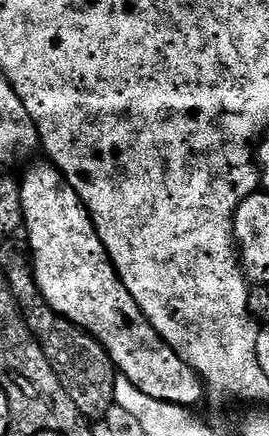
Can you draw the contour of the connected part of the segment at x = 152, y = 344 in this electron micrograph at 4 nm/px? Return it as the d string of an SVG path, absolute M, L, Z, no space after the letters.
M41 162L29 164L31 167L26 176L21 176L20 184L24 238L34 261L36 285L44 301L48 301L56 313L89 331L109 353L121 378L132 381L140 393L148 393L148 397L161 403L197 408L202 395L204 399L200 376L159 337L156 329L152 329L140 305L132 301L132 293L124 289L76 189L66 183L66 178L53 163Z

